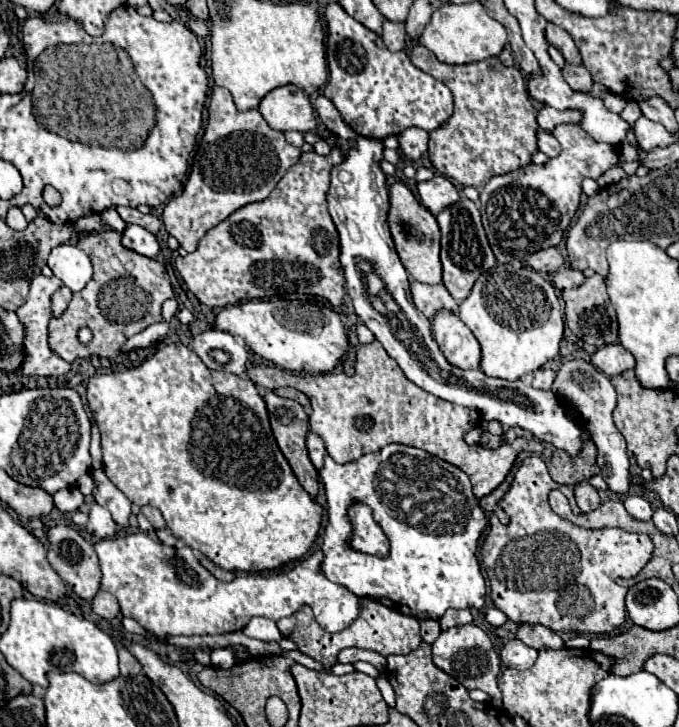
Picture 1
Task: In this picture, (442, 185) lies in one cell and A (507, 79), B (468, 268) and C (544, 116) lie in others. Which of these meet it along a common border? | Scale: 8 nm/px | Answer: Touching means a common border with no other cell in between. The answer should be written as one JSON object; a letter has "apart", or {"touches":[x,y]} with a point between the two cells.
{"A":{"touches":[448,178]},"B":{"touches":[449,205]},"C":"apart"}

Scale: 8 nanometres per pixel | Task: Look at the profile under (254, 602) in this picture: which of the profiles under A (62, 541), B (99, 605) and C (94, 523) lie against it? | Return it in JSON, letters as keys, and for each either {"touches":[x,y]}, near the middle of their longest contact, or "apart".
{"A":{"touches":[98,563]},"B":{"touches":[113,596]},"C":{"touches":[105,537]}}

